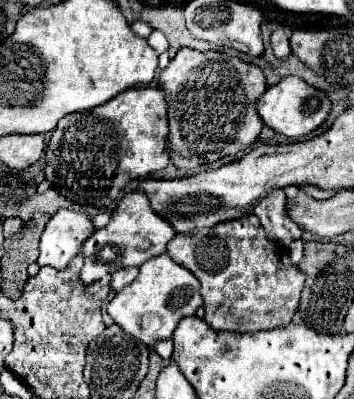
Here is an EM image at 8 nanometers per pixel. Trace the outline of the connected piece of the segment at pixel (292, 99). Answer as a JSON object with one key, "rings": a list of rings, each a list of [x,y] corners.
{"rings":[[[288,75],[280,83],[266,89],[266,93],[256,101],[256,109],[262,117],[262,121],[270,129],[274,129],[280,135],[300,139],[300,137],[308,135],[310,131],[318,129],[326,121],[326,117],[332,109],[332,101],[324,91],[308,85],[304,79]]]}

